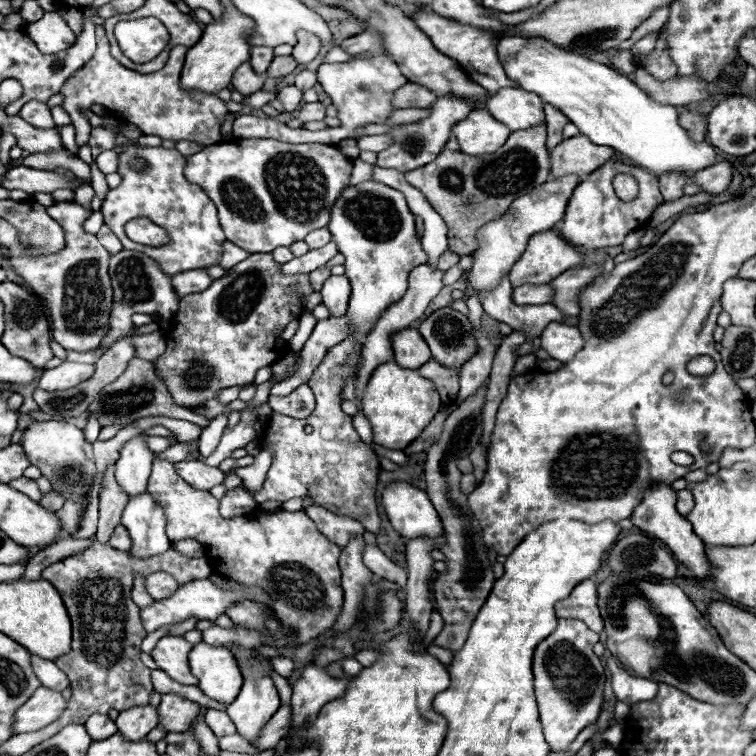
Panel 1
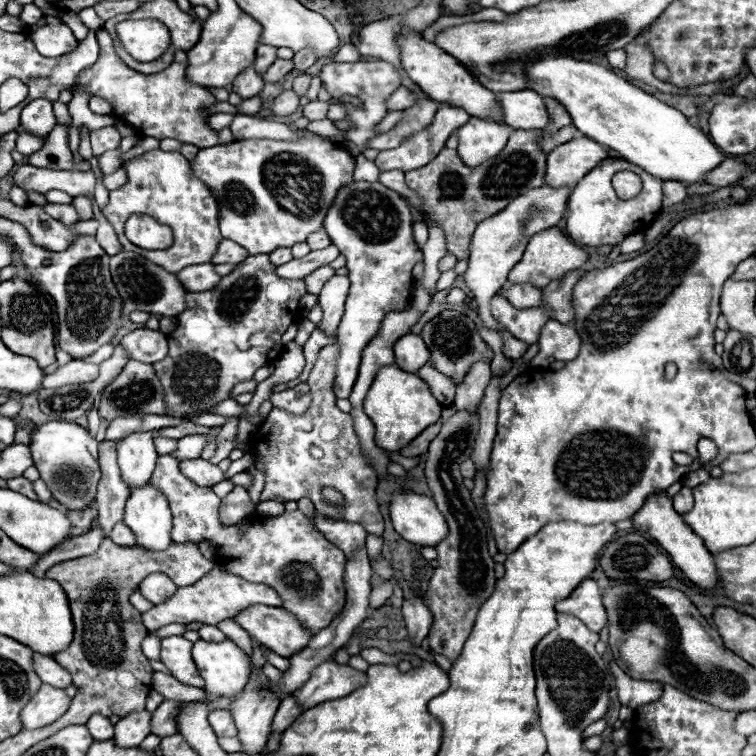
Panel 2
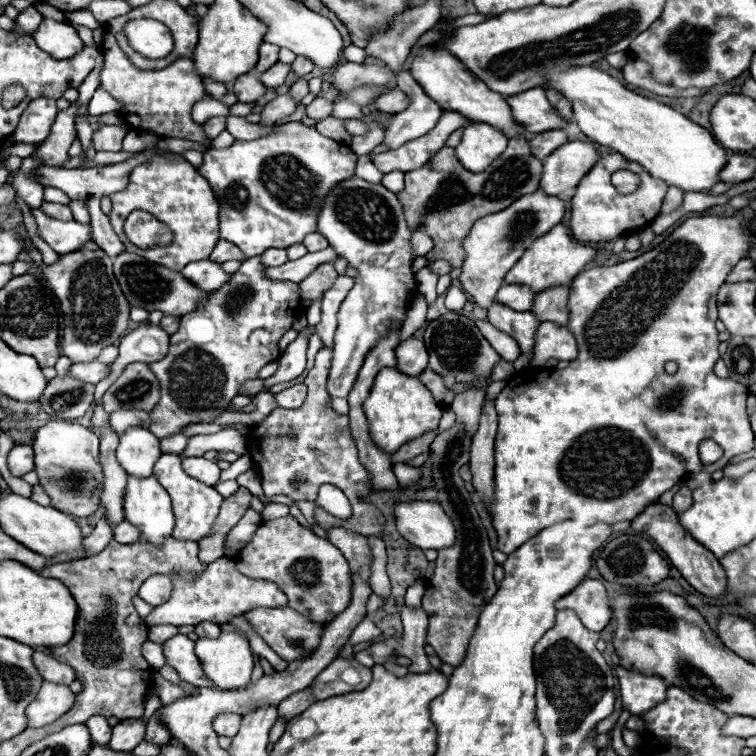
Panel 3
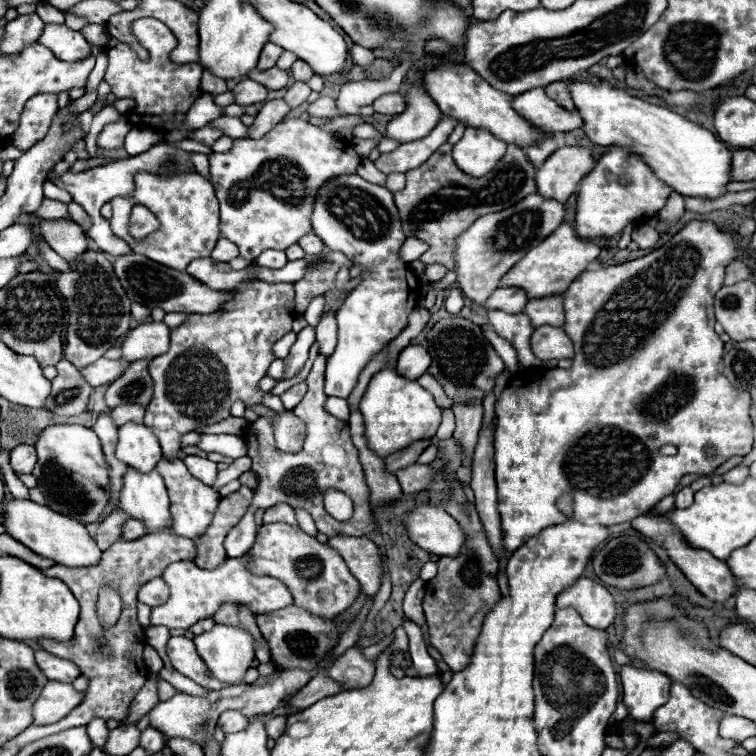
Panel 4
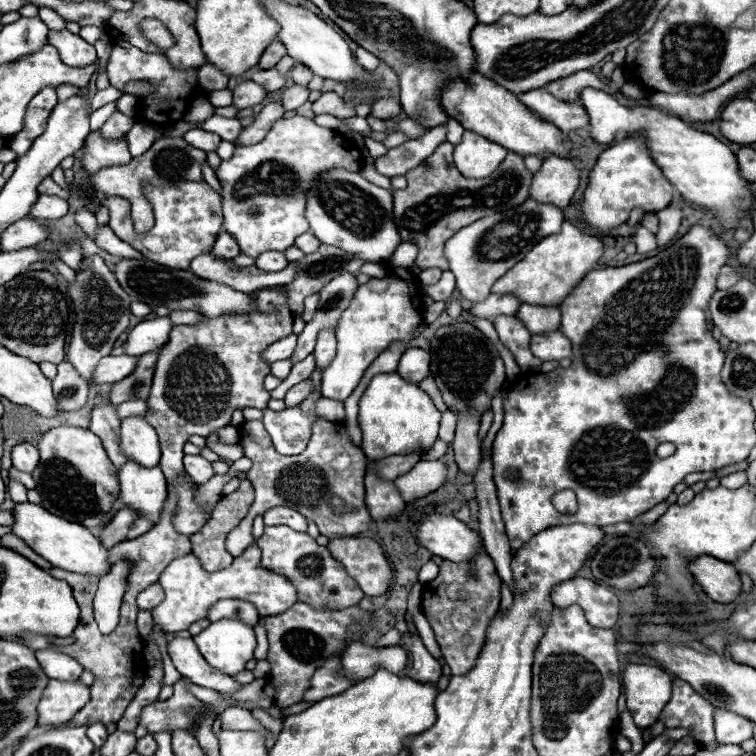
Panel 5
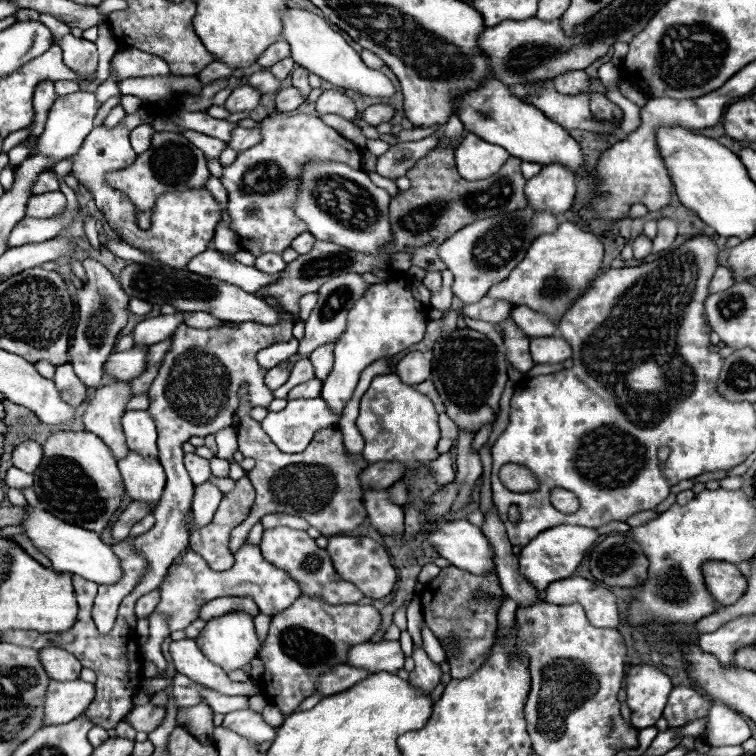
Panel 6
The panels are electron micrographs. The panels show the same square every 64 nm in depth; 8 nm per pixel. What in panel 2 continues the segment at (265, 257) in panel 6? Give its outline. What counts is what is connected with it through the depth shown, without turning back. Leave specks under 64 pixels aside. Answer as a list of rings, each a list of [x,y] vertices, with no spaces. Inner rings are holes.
[[[278,248],[278,250],[272,250],[272,252],[270,252],[270,262],[272,262],[274,266],[286,264],[286,262],[290,262],[290,260],[292,260],[290,248]]]

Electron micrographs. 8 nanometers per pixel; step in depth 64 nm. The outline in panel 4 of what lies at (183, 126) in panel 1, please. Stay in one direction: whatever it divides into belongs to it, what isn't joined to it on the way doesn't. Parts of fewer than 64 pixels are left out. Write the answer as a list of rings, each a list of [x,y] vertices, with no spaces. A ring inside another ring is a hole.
[[[110,38],[106,56],[108,70],[104,74],[104,80],[110,84],[116,98],[134,100],[134,108],[128,112],[128,118],[134,126],[148,126],[162,132],[174,132],[184,126],[190,106],[200,96],[202,68],[198,64],[174,64],[160,58],[148,58],[142,62],[126,44],[118,42],[116,38]]]

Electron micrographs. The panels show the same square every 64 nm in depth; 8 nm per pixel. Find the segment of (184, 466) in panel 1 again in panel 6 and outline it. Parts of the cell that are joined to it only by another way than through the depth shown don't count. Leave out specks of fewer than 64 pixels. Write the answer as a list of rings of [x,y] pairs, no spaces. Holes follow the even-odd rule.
[[[186,454],[184,456],[184,464],[186,464],[186,470],[192,478],[192,482],[198,486],[198,484],[204,484],[212,472],[210,472],[210,466],[208,466],[208,460],[202,458],[202,456],[196,456],[196,454]]]

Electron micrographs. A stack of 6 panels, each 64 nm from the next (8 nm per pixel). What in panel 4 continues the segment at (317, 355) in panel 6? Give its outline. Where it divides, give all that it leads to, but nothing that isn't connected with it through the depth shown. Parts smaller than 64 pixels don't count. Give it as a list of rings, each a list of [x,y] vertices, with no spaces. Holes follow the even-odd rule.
[[[334,314],[322,316],[320,324],[316,326],[316,340],[320,342],[320,352],[324,356],[330,356],[336,346],[336,318]]]

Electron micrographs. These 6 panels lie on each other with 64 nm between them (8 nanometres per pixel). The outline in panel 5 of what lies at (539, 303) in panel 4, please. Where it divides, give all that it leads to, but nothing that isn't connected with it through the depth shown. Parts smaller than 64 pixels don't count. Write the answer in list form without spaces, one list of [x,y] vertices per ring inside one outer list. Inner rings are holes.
[[[522,304],[516,316],[526,324],[530,334],[542,334],[560,328],[560,308],[554,306]]]

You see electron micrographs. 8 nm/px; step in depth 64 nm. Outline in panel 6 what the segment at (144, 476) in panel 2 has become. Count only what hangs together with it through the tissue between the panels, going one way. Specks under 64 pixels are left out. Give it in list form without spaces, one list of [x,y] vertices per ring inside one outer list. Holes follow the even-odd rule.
[[[146,410],[126,412],[122,416],[122,426],[130,450],[136,450],[136,454],[144,454],[146,458],[158,458],[156,426]]]

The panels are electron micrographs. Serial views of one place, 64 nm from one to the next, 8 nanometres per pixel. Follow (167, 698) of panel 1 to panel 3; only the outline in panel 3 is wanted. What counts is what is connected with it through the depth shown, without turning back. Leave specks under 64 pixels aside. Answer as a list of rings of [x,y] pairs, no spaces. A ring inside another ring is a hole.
[[[156,712],[156,714],[148,720],[148,726],[146,726],[146,740],[150,740],[150,742],[162,746],[162,744],[166,744],[170,738],[172,738],[170,730],[164,726],[164,722],[160,720],[160,714]]]

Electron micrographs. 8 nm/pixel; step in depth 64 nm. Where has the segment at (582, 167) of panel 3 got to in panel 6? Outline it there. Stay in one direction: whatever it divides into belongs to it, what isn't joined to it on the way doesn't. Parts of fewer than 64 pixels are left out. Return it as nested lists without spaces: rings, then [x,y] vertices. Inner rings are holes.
[[[564,164],[542,166],[540,174],[528,180],[524,192],[536,210],[552,210],[554,214],[562,214],[572,206],[576,174]]]

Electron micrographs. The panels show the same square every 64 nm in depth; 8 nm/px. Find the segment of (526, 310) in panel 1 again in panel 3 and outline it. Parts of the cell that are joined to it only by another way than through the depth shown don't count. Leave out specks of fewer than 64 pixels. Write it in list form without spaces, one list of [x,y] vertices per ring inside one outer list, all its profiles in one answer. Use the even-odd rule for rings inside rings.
[[[492,302],[488,308],[488,320],[502,332],[510,334],[522,348],[522,354],[530,352],[534,348],[534,334],[540,326],[536,322],[536,314],[528,312],[516,312],[500,302]]]

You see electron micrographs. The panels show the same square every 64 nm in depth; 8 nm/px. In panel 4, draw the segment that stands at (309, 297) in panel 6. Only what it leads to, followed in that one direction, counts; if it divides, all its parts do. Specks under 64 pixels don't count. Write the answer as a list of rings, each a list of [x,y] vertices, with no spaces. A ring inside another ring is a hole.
[[[318,296],[318,298],[314,298],[314,300],[308,304],[308,308],[306,308],[306,312],[304,312],[306,322],[308,322],[310,326],[316,326],[316,324],[320,322],[322,310],[324,310],[324,296]]]

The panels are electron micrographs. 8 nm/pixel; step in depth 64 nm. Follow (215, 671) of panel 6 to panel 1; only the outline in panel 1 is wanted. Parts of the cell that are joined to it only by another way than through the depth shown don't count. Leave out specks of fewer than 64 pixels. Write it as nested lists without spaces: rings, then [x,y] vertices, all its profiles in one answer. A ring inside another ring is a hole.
[[[164,636],[158,640],[156,648],[152,650],[152,658],[158,664],[158,670],[168,674],[172,680],[186,686],[196,686],[198,682],[188,668],[190,650],[192,650],[192,644],[182,636]]]

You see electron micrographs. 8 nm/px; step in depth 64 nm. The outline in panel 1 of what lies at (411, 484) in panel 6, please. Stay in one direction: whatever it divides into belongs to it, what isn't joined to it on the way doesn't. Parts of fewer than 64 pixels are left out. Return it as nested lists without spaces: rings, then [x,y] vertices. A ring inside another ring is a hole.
[[[396,362],[380,364],[372,372],[362,394],[362,412],[372,424],[374,442],[388,450],[404,450],[408,442],[414,442],[434,418],[438,408],[440,398],[434,382],[420,376],[418,370],[402,368]]]

